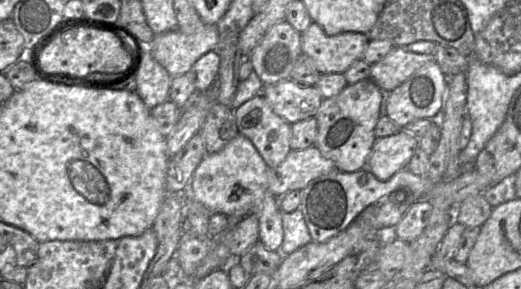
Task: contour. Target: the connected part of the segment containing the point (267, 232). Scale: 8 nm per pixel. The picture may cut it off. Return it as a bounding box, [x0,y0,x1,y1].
[181,133,283,251]

